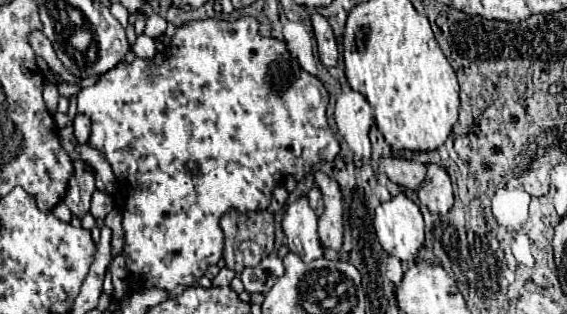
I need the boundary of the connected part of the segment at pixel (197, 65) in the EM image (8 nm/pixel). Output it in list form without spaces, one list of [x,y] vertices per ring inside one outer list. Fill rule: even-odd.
[[[240,16],[236,20],[214,20],[214,18],[202,18],[192,20],[176,28],[172,42],[166,50],[156,52],[150,60],[136,58],[134,62],[120,62],[106,74],[102,74],[94,86],[82,88],[78,92],[78,108],[82,114],[90,116],[92,120],[92,134],[88,144],[100,152],[104,152],[104,158],[112,166],[112,172],[120,186],[128,188],[128,198],[124,198],[122,208],[122,228],[124,228],[124,250],[122,256],[126,258],[126,270],[128,280],[134,286],[140,286],[140,290],[160,288],[168,294],[168,298],[174,298],[182,294],[186,288],[196,286],[198,278],[204,276],[206,268],[216,264],[222,258],[222,234],[220,234],[220,216],[230,210],[238,212],[252,212],[252,210],[266,210],[272,202],[274,188],[284,182],[286,176],[294,176],[296,182],[308,176],[314,164],[320,160],[334,160],[338,156],[338,140],[332,134],[328,122],[326,122],[326,108],[328,108],[328,92],[324,84],[310,76],[300,68],[300,64],[292,58],[288,52],[288,46],[272,36],[260,36],[260,22],[254,16]],[[196,160],[200,162],[200,172],[194,176],[188,172],[186,162]]]

